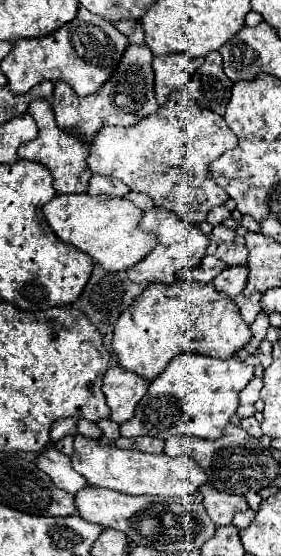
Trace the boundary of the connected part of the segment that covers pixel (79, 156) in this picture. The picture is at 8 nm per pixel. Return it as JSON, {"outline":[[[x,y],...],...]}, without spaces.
{"outline":[[[33,99],[27,113],[33,115],[33,119],[37,121],[39,135],[31,143],[25,143],[19,147],[19,151],[17,151],[19,159],[27,159],[27,161],[35,161],[35,163],[45,165],[53,175],[53,187],[57,193],[85,193],[89,187],[89,177],[91,177],[91,171],[87,167],[89,149],[85,147],[85,143],[81,143],[81,139],[61,131],[55,125],[53,109],[47,99]]]}

